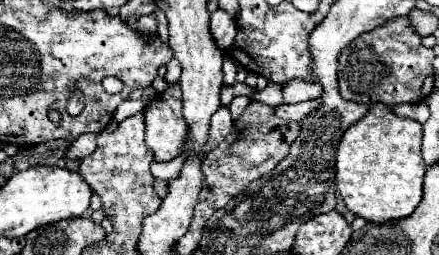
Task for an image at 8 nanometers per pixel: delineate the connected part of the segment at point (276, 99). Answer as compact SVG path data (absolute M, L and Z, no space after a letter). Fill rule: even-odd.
M269 81L267 86L252 96L252 100L263 102L273 107L284 103L281 85Z

